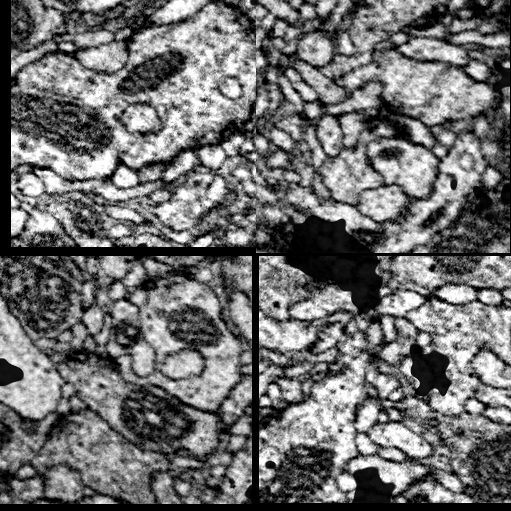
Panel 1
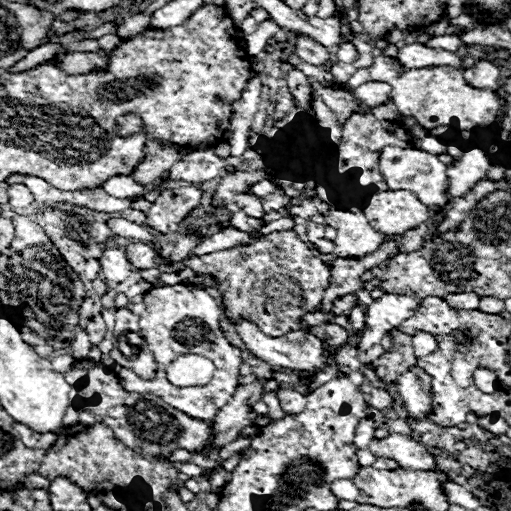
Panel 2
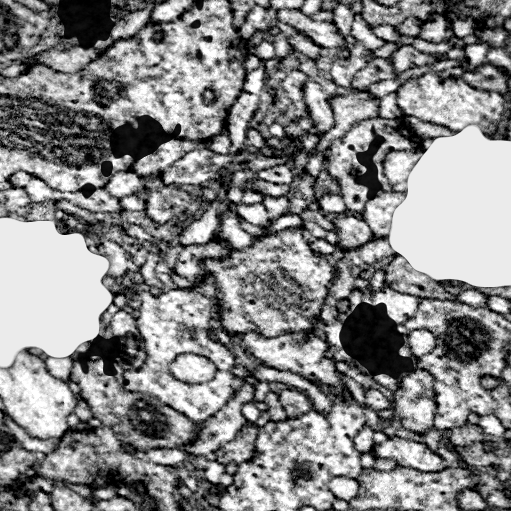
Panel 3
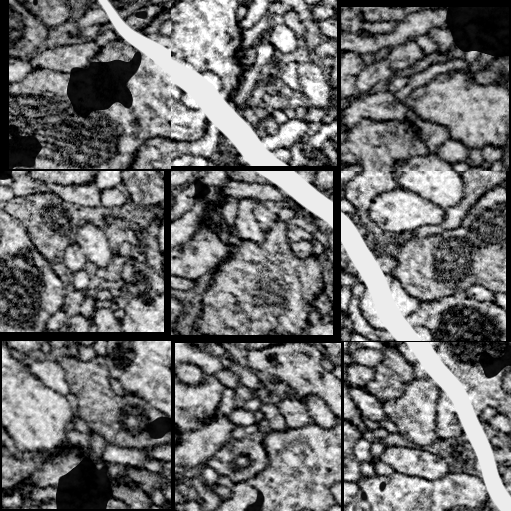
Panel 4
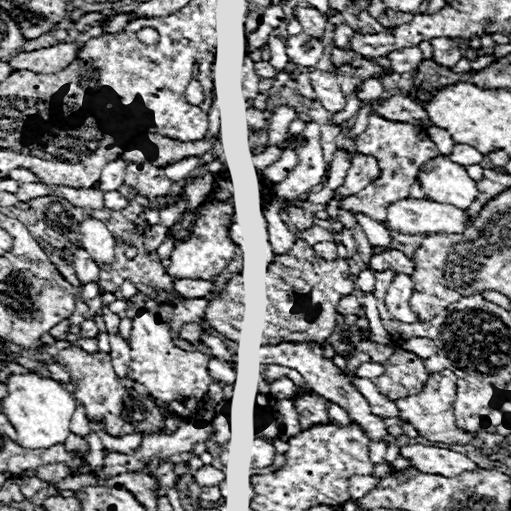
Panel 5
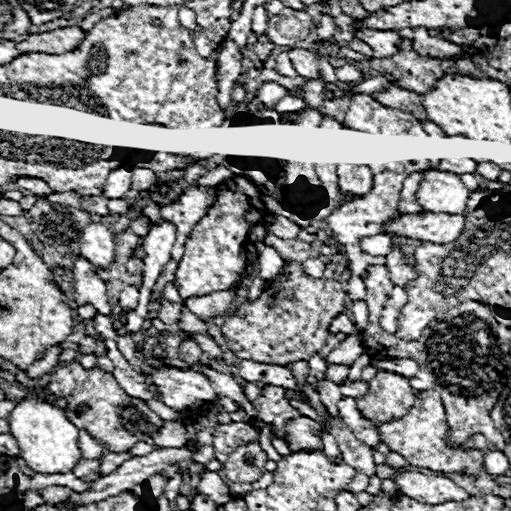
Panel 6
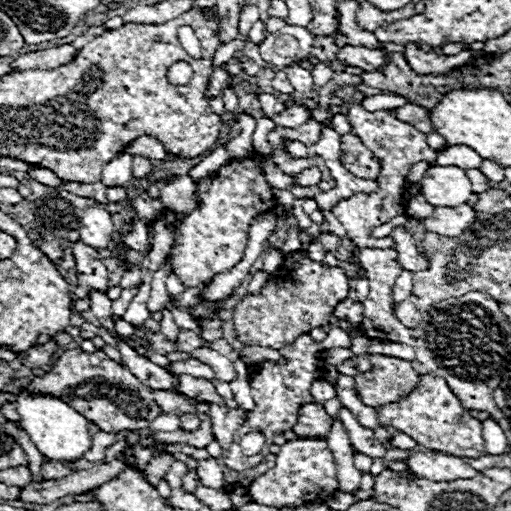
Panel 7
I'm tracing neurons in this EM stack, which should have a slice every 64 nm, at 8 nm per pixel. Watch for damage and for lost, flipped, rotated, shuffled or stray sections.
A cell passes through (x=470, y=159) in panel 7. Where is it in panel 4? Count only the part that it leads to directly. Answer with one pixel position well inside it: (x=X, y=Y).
(x=450, y=151)

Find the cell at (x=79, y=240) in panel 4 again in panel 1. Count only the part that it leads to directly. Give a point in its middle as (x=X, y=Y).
(x=113, y=262)

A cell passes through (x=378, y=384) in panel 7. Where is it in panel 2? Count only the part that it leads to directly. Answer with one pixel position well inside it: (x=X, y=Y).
(x=401, y=359)

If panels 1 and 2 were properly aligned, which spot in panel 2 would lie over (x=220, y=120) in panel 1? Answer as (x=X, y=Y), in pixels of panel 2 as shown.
(x=210, y=129)

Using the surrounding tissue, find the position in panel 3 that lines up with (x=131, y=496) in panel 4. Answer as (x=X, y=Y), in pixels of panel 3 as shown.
(x=142, y=488)

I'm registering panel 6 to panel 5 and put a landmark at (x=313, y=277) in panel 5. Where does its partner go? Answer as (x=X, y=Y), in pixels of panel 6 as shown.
(x=302, y=294)

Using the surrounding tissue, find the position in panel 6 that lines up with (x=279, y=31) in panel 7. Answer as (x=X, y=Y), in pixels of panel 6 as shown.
(x=282, y=12)

